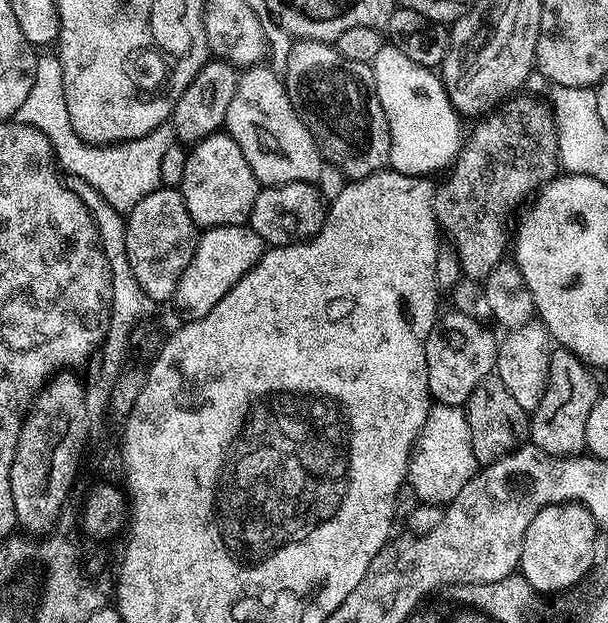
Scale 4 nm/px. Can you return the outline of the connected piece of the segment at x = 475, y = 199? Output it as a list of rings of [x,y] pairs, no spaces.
[[[512,100],[504,107],[482,116],[474,124],[478,125],[474,127],[473,135],[464,140],[461,152],[452,166],[453,178],[433,194],[433,210],[440,232],[449,233],[450,239],[453,240],[452,248],[458,255],[462,278],[470,277],[473,280],[470,282],[473,283],[484,282],[506,256],[507,233],[505,237],[505,227],[502,224],[505,215],[525,196],[528,198],[540,190],[546,181],[553,180],[559,173],[557,135],[550,114],[537,105],[517,100]]]

